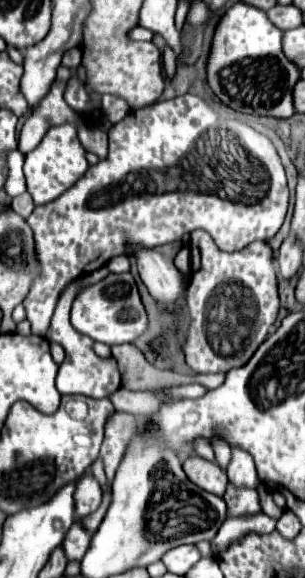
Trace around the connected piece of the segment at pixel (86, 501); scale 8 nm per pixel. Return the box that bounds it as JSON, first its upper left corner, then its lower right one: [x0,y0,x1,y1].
[74,475,102,519]

